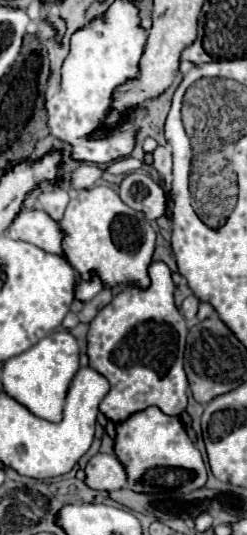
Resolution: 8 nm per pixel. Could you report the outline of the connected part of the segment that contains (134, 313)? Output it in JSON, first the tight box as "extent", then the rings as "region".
{"extent":[87,261,187,423],"region":[[[153,261],[147,271],[149,271],[151,285],[147,289],[141,289],[137,285],[127,285],[121,293],[113,297],[109,305],[105,305],[99,311],[99,315],[91,321],[89,335],[87,335],[89,365],[101,375],[105,375],[111,383],[111,391],[105,395],[99,409],[113,423],[119,423],[127,419],[127,415],[133,415],[135,411],[147,409],[151,405],[157,405],[167,415],[181,415],[187,407],[187,377],[183,371],[187,325],[173,301],[175,285],[173,285],[169,267],[163,261]]]}

